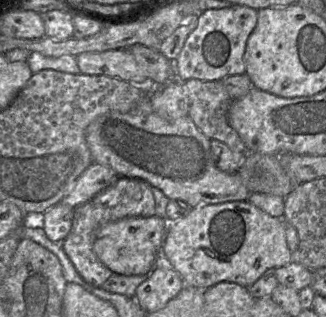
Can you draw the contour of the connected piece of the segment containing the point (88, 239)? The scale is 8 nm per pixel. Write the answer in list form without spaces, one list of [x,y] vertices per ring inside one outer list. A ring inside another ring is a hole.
[[[119,177],[112,185],[93,199],[74,209],[71,231],[60,244],[79,275],[92,286],[101,287],[113,272],[97,258],[93,250],[94,239],[100,226],[124,218],[151,217],[154,215],[155,200],[152,186],[140,179]],[[135,187],[139,187],[142,191],[140,200],[133,198],[133,189]]]

